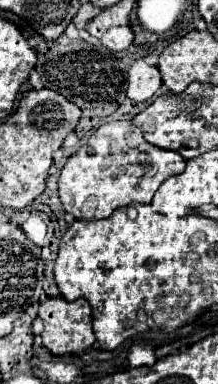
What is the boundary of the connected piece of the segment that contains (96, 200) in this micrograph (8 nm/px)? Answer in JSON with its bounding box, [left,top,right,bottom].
[59,121,187,219]

